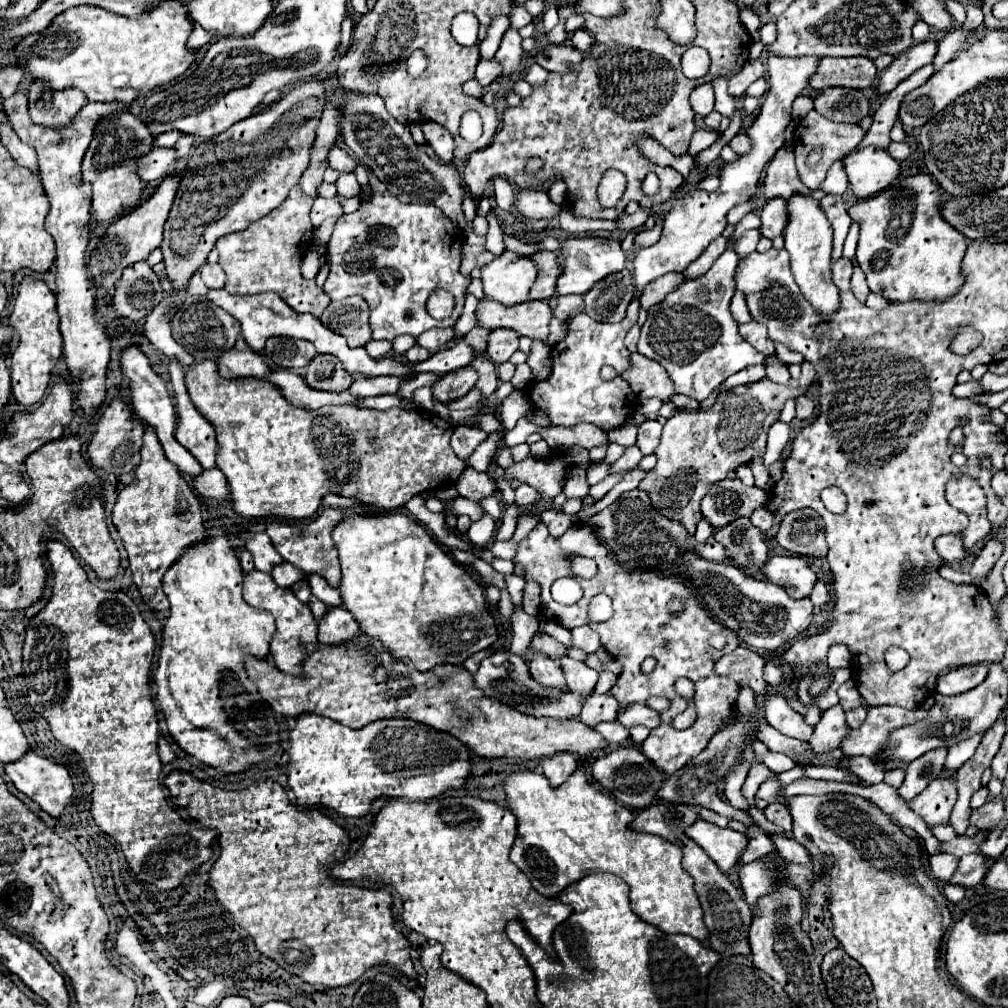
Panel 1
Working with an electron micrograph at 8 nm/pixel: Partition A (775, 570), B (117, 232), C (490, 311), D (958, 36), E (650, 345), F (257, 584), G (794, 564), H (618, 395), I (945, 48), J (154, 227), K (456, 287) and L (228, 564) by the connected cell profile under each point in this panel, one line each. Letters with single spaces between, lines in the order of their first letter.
A G
B J
C
D I
E
F
H
K
L

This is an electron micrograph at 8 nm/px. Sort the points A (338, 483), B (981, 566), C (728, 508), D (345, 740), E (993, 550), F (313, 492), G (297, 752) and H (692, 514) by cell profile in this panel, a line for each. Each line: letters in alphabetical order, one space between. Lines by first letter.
A F
B E
C
D G
H

